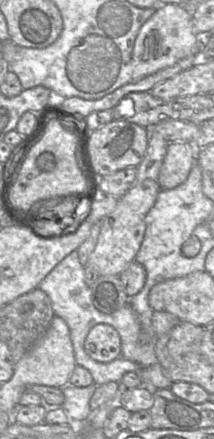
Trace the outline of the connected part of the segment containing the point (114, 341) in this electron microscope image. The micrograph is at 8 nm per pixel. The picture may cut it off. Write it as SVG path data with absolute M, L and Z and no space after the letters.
M110 325L92 327L84 342L85 352L96 362L109 363L121 357L119 333Z

